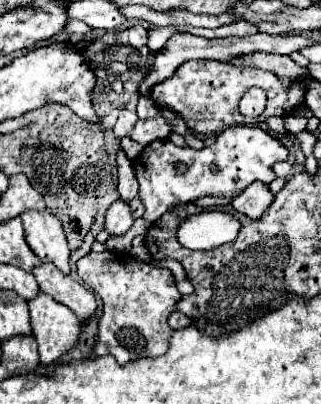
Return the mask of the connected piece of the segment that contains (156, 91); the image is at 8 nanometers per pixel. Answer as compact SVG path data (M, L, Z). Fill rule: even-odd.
M216 61L182 63L172 77L164 79L162 83L156 83L156 87L152 87L152 91L150 91L150 99L156 105L178 113L178 117L182 117L182 121L188 125L188 129L196 135L198 133L216 133L216 131L222 131L230 125L258 123L258 121L264 121L272 115L286 117L296 107L300 107L304 103L302 97L304 97L304 85L302 83L282 85L280 81L276 81L276 75L270 73L270 71L264 71L264 69L258 69L258 67L236 67L232 63L216 63ZM250 87L262 87L268 95L266 111L256 119L244 117L238 109L242 95Z

